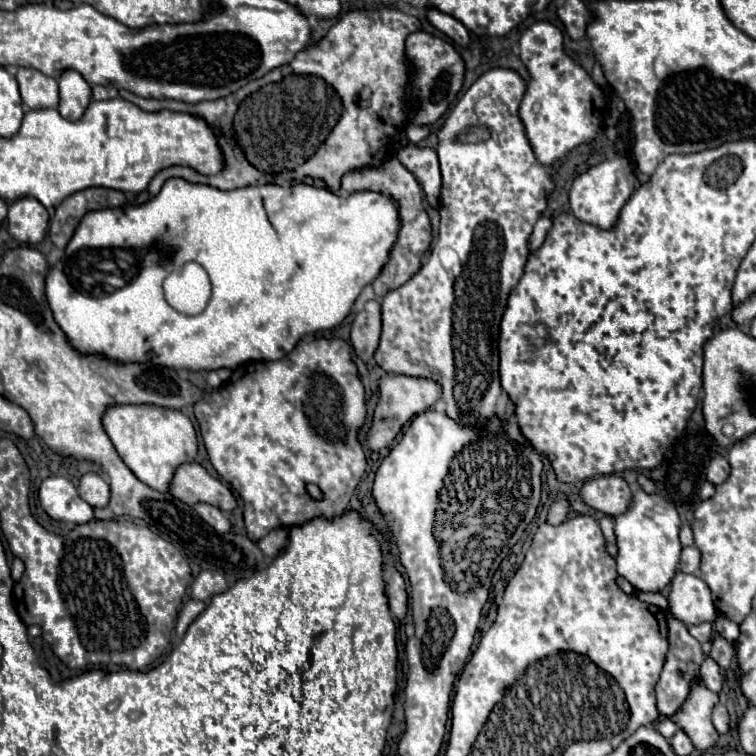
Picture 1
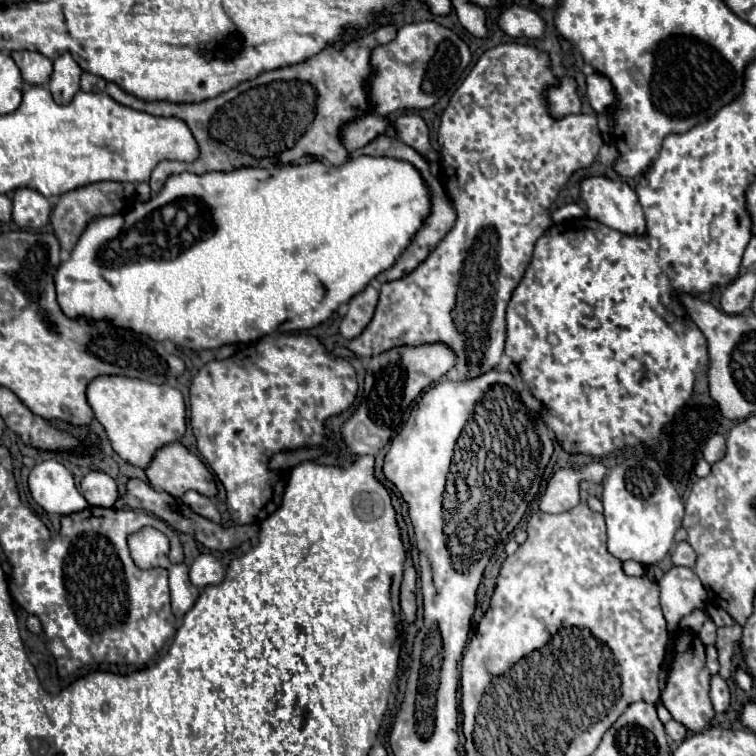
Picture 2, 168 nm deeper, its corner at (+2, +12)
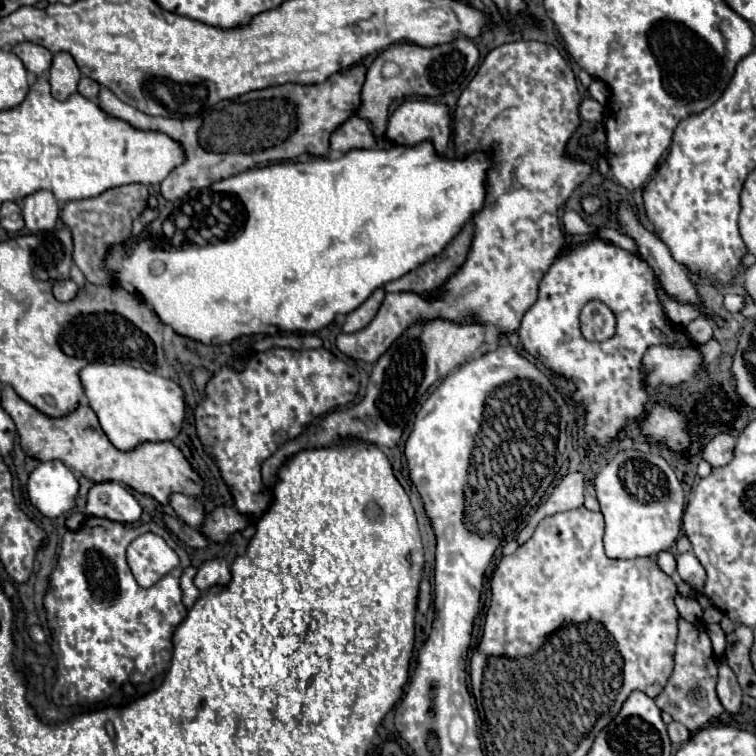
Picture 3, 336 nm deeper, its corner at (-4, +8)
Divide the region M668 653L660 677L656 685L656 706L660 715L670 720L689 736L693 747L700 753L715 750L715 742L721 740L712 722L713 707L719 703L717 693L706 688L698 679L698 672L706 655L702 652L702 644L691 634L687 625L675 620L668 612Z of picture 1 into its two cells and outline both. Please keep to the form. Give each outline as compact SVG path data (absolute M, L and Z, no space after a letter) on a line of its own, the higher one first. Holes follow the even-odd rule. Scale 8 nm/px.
M668 612L666 617L668 623L668 653L656 685L656 706L660 715L671 717L689 695L690 681L698 677L700 666L706 655L702 652L702 644L689 634L687 625L673 619Z
M698 677L690 681L689 695L670 720L689 736L693 747L700 753L715 750L715 742L721 740L712 722L713 707L719 703L717 693L706 688Z

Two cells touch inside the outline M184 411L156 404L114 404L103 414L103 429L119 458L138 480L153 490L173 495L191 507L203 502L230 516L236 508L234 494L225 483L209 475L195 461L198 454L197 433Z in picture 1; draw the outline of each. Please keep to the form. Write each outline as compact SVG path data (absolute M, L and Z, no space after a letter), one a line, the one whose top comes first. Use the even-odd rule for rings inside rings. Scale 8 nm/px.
M114 404L103 414L103 429L119 458L153 490L168 493L176 468L195 461L198 454L196 429L184 411L156 404Z
M197 461L183 463L176 468L168 494L191 507L197 502L210 504L219 508L226 516L230 516L236 508L236 499L230 488L218 478L209 475Z

